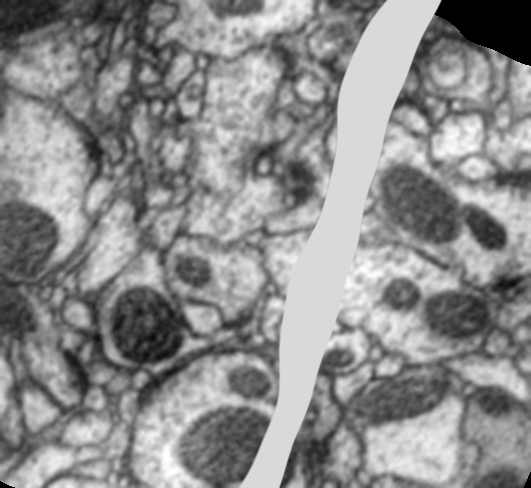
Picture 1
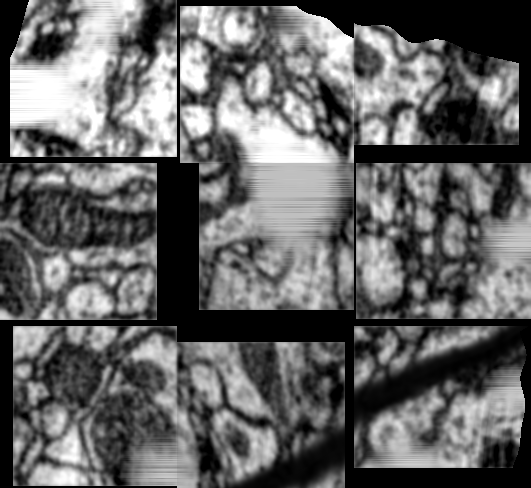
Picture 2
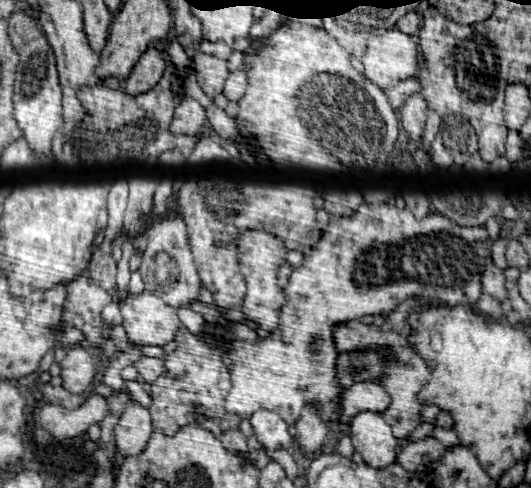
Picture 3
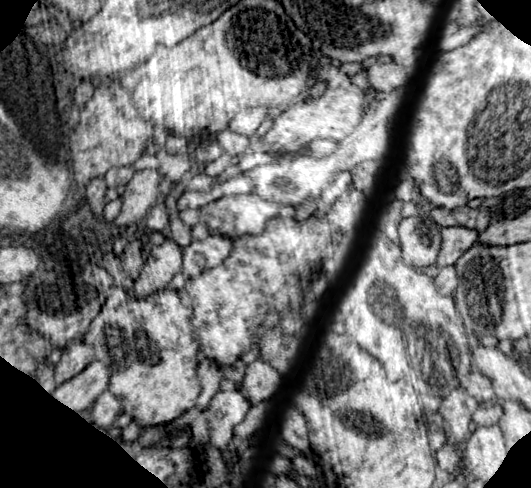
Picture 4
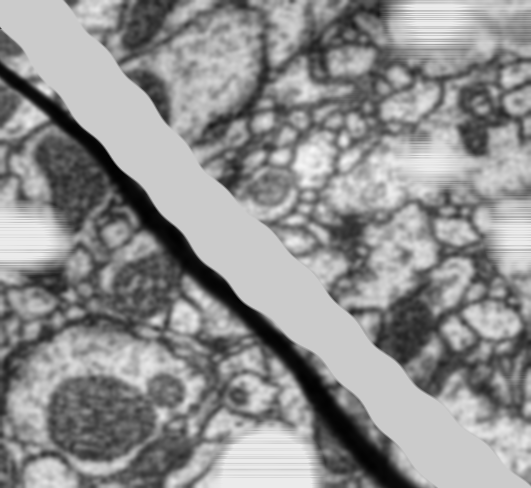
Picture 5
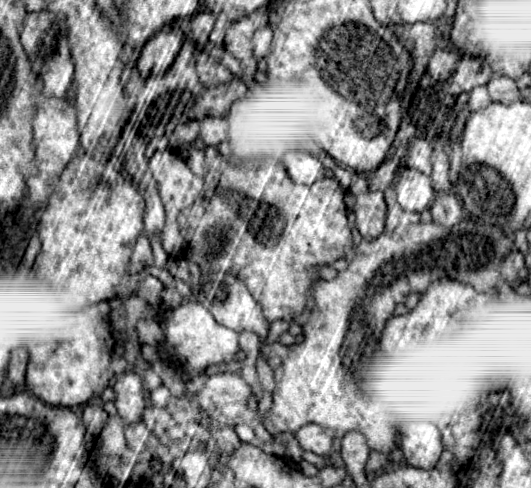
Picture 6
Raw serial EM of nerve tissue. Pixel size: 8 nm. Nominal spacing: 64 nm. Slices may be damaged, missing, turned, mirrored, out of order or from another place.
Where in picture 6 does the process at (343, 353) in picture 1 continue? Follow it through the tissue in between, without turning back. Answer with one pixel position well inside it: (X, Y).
(415, 193)

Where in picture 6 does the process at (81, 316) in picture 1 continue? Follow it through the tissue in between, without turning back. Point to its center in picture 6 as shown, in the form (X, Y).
(214, 131)

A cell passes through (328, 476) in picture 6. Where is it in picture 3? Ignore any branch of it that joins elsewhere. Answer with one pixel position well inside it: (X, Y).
(273, 472)

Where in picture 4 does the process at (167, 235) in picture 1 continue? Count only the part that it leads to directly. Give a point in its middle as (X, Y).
(343, 183)

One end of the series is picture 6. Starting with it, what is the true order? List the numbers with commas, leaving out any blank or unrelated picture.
6, 2, 3, 5, 4, 1

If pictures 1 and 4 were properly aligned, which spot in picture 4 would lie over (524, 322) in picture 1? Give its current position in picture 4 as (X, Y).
(470, 421)

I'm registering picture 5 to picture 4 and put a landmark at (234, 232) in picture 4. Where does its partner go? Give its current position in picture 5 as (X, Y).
(326, 167)

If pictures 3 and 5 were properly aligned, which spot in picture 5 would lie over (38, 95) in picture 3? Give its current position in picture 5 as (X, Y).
(6, 119)

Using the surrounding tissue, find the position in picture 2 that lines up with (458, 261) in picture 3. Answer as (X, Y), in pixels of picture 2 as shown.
(38, 206)

